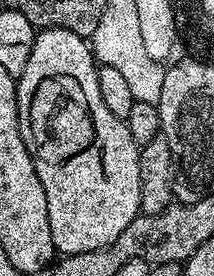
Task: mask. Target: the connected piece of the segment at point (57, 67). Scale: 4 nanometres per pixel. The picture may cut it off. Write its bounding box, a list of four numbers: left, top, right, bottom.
[16,29,140,254]

